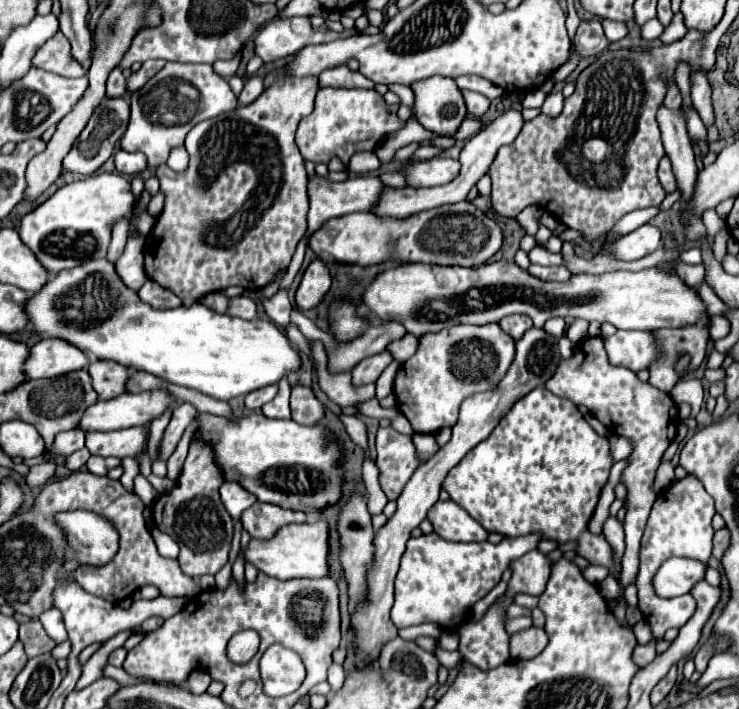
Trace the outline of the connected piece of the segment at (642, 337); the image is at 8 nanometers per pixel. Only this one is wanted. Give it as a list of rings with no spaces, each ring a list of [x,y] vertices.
[[[616,331],[612,337],[598,335],[608,353],[608,361],[632,371],[646,369],[648,359],[656,355],[656,339],[652,331]]]

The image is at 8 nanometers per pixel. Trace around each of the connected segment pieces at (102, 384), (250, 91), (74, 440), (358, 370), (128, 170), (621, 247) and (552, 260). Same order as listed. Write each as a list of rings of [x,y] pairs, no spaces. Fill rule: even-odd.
[[[92,361],[88,373],[92,377],[92,387],[96,387],[100,399],[112,399],[116,395],[126,393],[126,383],[130,379],[126,367],[120,367],[118,363]]]
[[[252,75],[246,85],[244,85],[244,91],[240,93],[238,97],[238,103],[240,105],[248,105],[252,101],[256,101],[260,97],[260,93],[264,93],[264,77],[262,75]]]
[[[72,429],[72,431],[62,431],[60,435],[56,435],[56,443],[54,449],[60,455],[72,455],[74,451],[84,447],[84,439],[86,439],[86,431],[84,429]]]
[[[382,351],[378,355],[362,359],[354,369],[352,369],[352,383],[354,385],[366,385],[366,383],[376,383],[380,373],[392,363],[392,353]]]
[[[118,151],[116,157],[114,157],[114,163],[116,163],[118,173],[126,173],[126,175],[138,175],[138,173],[148,169],[146,155],[140,153],[140,151],[134,151],[134,153]]]
[[[646,223],[642,227],[638,227],[636,231],[620,237],[614,243],[614,251],[616,251],[618,259],[636,261],[636,259],[642,259],[642,257],[654,253],[660,247],[660,239],[662,239],[660,229]]]
[[[534,247],[528,251],[528,259],[532,265],[562,265],[562,257],[556,253],[550,253],[542,247]]]

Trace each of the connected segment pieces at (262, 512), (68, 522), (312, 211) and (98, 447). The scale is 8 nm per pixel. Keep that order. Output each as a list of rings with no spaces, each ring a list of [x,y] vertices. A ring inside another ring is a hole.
[[[254,503],[242,515],[242,525],[254,539],[270,539],[282,527],[282,523],[304,523],[304,521],[306,513],[282,509],[270,503]]]
[[[74,511],[74,513],[60,513],[58,523],[64,527],[66,537],[68,537],[68,559],[66,565],[60,573],[64,577],[66,573],[72,573],[78,565],[104,565],[108,563],[116,551],[118,551],[118,535],[112,523],[104,521],[100,515],[92,515],[88,511]]]
[[[308,177],[308,197],[310,197],[310,209],[308,209],[308,231],[316,231],[332,217],[350,215],[356,211],[370,211],[372,205],[376,205],[376,199],[382,191],[384,183],[378,177],[354,177],[342,183],[334,183],[328,177]]]
[[[128,427],[118,431],[90,431],[86,447],[92,455],[132,457],[140,463],[140,473],[150,475],[152,459],[148,455],[148,431],[144,427]]]

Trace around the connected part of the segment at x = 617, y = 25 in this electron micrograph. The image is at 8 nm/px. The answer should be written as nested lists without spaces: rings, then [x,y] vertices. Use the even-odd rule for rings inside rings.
[[[608,19],[604,21],[604,35],[606,35],[608,41],[618,41],[618,39],[622,39],[627,33],[628,27],[626,23],[608,21]]]

